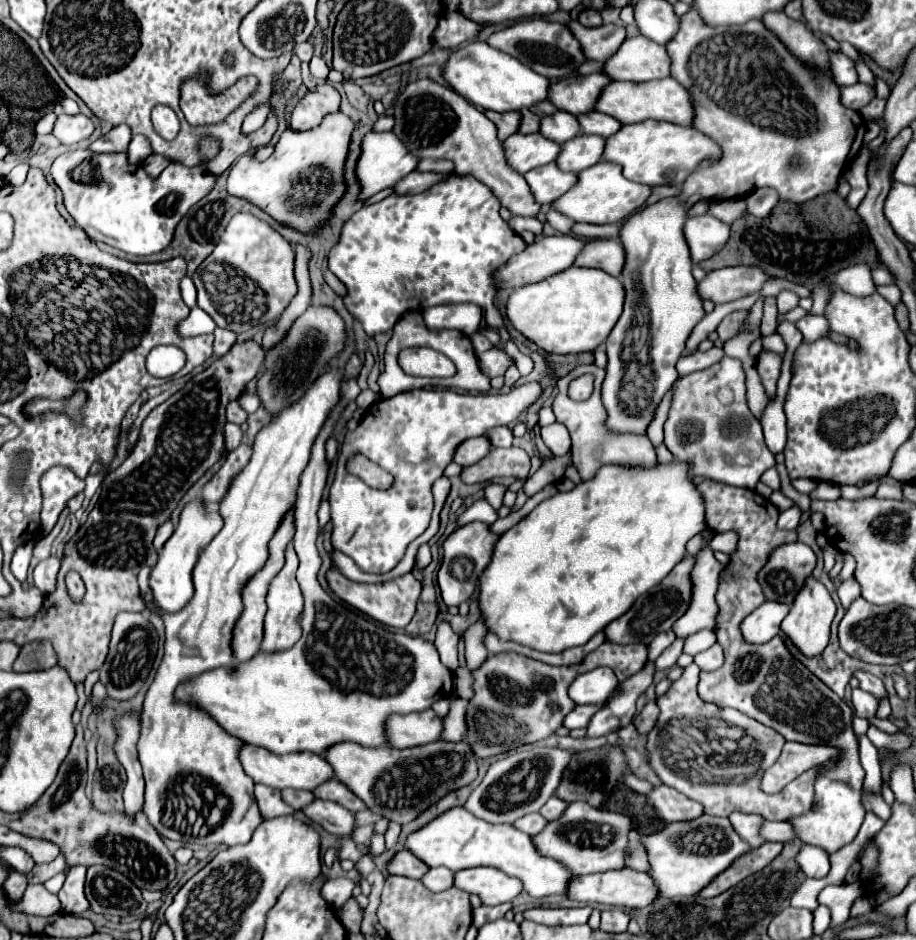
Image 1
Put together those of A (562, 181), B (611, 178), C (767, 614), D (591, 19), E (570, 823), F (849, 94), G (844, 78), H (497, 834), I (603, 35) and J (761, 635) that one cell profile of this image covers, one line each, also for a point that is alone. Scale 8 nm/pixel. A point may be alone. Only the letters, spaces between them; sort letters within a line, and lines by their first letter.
A
B
C J
D
E
F
G
H
I

